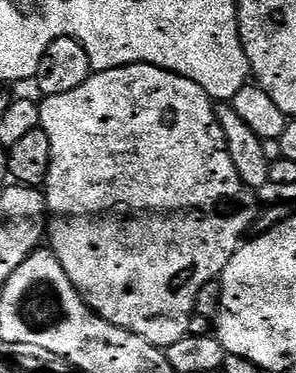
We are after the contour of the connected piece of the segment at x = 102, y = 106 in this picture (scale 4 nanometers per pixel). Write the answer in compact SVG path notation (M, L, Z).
M124 65L123 67L115 67L108 69L102 73L90 72L89 78L83 83L79 83L79 87L75 87L75 91L63 91L63 95L51 95L44 98L40 102L41 107L41 123L39 128L45 132L47 139L51 143L51 163L49 164L49 174L43 186L45 194L45 203L50 214L58 213L58 217L52 218L51 224L47 229L48 240L51 242L53 254L59 259L59 263L63 267L63 271L67 271L67 279L71 279L71 283L81 292L82 297L93 310L97 312L103 319L107 319L107 323L111 323L115 327L123 327L127 331L131 331L135 335L139 335L143 339L147 339L147 343L156 345L158 349L164 351L169 348L171 343L179 343L179 339L189 336L189 324L195 316L193 308L195 307L195 295L199 295L203 283L211 283L220 278L221 272L227 267L227 263L231 259L231 255L235 255L235 251L246 240L245 232L251 229L256 222L258 210L253 209L254 194L245 188L245 184L239 179L239 171L235 171L235 163L231 163L231 155L227 151L227 139L223 135L223 127L219 127L219 119L215 102L212 97L207 95L207 91L203 91L203 87L199 87L199 83L195 83L191 79L187 79L178 73L172 73L166 69L160 69L154 65Z

